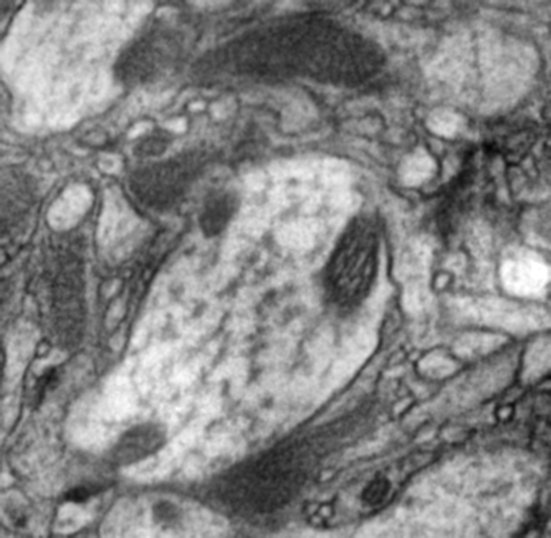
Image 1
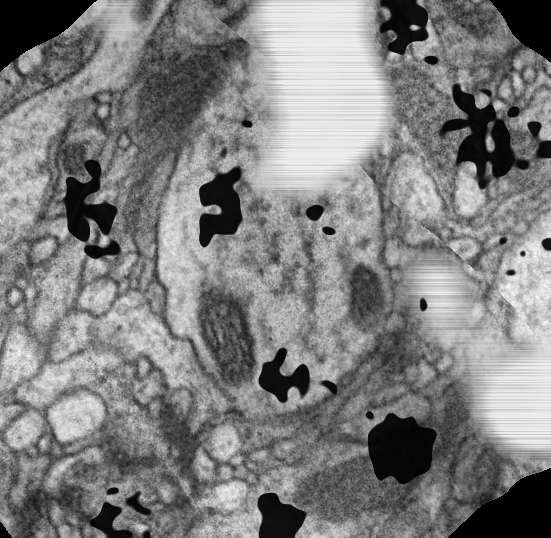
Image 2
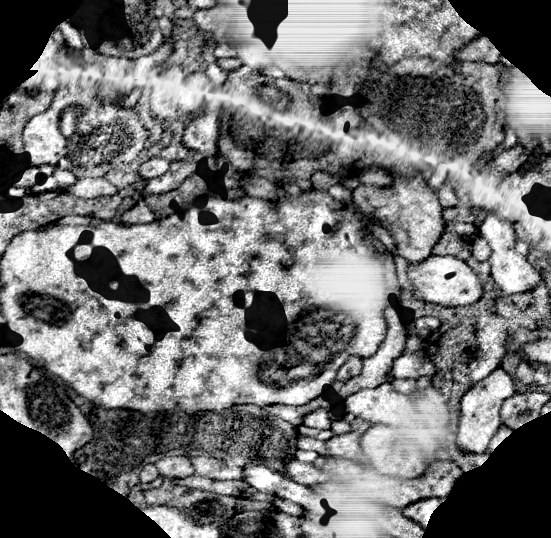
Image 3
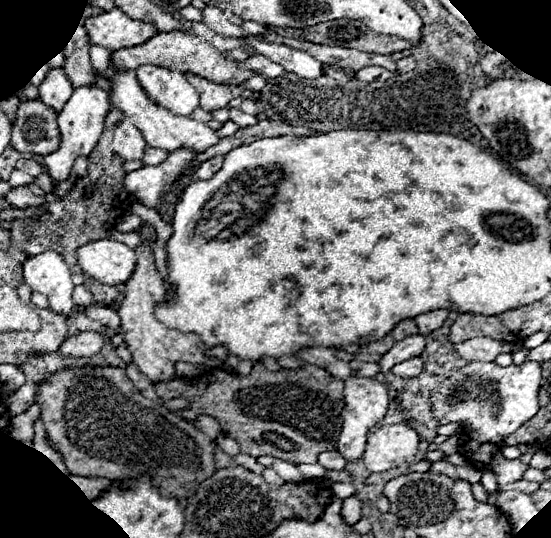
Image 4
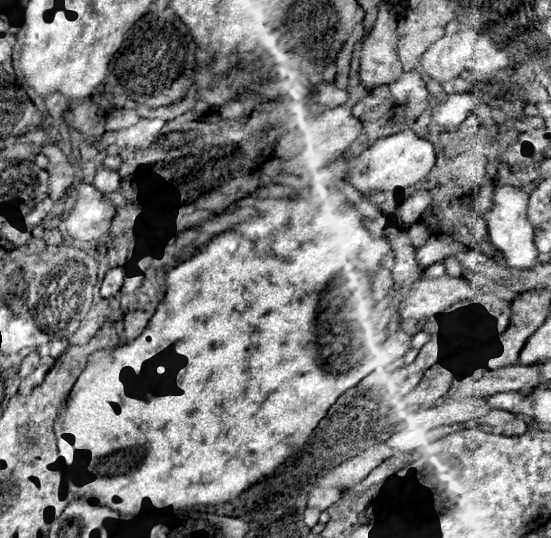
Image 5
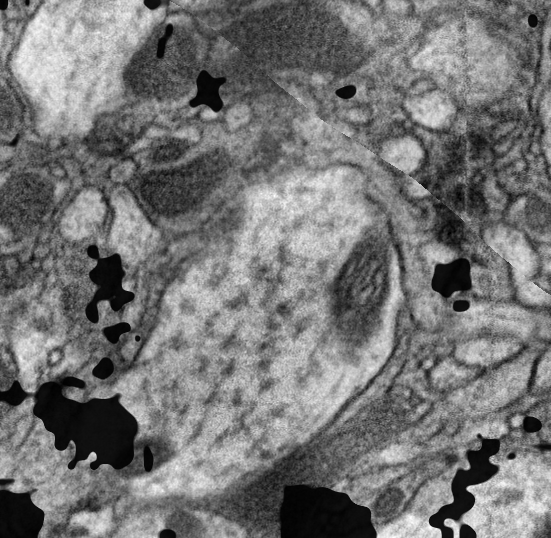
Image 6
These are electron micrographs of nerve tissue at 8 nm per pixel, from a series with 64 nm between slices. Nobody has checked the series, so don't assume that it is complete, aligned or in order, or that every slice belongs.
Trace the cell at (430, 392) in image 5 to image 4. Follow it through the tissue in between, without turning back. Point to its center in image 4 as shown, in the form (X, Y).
(263, 67)

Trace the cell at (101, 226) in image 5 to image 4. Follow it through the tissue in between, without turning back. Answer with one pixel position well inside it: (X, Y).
(392, 445)

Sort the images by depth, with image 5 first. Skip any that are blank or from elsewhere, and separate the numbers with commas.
5, 3, 4, 6, 1, 2

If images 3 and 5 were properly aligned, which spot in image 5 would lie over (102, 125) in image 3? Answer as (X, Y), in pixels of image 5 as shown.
(45, 286)

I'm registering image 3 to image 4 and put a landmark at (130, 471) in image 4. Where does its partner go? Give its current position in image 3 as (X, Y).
(417, 68)

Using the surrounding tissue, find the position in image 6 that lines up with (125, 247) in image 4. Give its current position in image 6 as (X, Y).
(418, 198)

